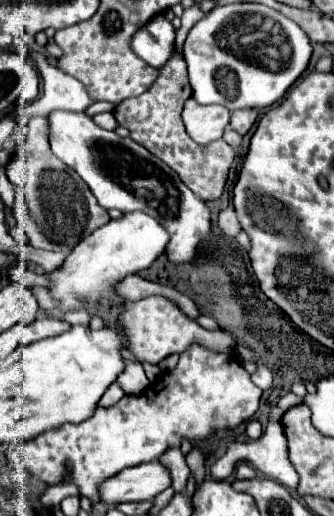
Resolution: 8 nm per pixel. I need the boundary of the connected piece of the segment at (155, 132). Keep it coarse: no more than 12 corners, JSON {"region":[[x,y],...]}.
{"region":[[179,50],[115,108],[131,138],[201,198],[223,194],[233,148],[199,146],[181,120],[191,96]]}

